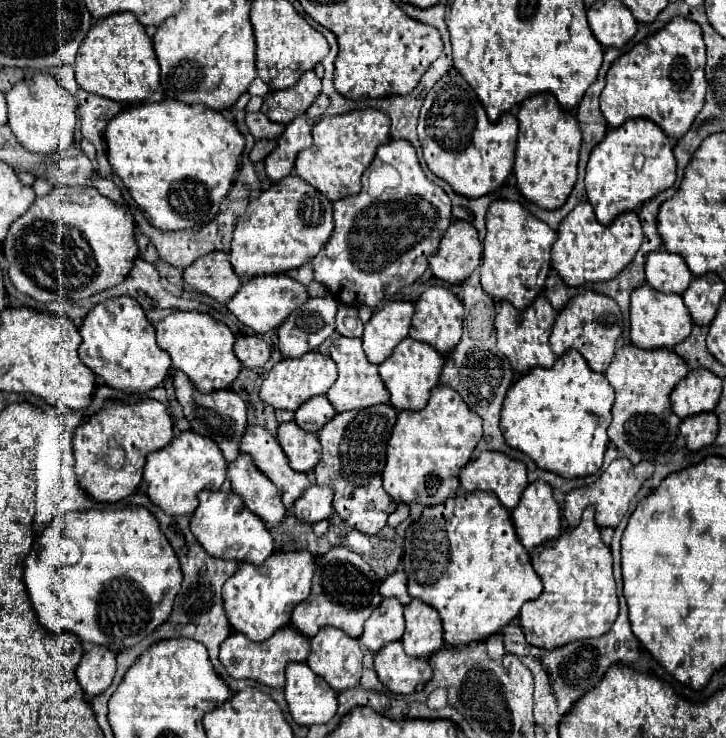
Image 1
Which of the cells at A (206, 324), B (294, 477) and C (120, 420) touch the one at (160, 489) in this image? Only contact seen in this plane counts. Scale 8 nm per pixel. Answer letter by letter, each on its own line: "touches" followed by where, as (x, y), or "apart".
A: apart
B: apart
C: touches (147, 455)

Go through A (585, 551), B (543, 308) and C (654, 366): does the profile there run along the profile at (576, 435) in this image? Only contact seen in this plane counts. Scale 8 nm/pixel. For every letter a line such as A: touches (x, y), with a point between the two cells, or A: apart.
A: apart
B: touches (541, 367)
C: touches (612, 407)

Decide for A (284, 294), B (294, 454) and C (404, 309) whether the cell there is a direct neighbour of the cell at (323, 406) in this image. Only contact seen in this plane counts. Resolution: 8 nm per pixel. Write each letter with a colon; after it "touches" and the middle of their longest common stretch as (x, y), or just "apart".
A: apart
B: touches (303, 429)
C: apart

